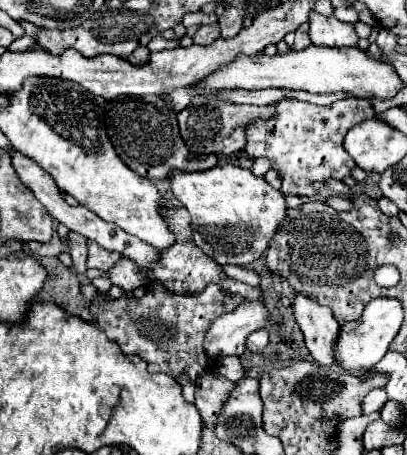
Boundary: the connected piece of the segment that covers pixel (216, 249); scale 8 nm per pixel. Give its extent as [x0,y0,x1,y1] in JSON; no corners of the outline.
[169,164,287,266]

